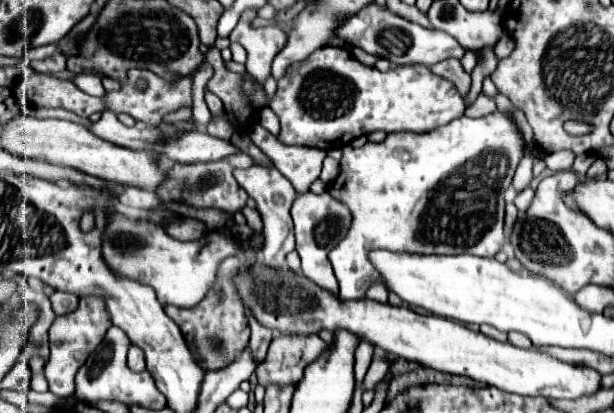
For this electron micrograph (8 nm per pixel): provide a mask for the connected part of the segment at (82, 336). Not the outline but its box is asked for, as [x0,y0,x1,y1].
[44,297,110,397]

